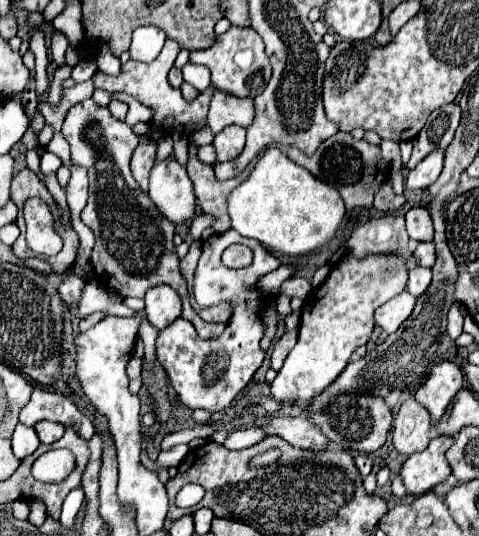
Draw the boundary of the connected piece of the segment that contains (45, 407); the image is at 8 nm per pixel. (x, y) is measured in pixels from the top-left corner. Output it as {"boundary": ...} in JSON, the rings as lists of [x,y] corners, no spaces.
{"boundary":[[[35,389],[31,401],[21,409],[19,421],[25,425],[35,425],[37,421],[43,420],[73,425],[83,439],[91,439],[95,433],[93,421],[83,415],[69,397],[45,389]]]}

